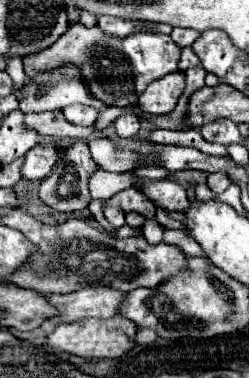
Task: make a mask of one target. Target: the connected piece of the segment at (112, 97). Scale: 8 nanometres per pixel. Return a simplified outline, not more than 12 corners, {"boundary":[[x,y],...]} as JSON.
{"boundary":[[76,22],[22,56],[30,80],[80,66],[90,96],[128,106],[176,72],[170,36],[126,38]]}

